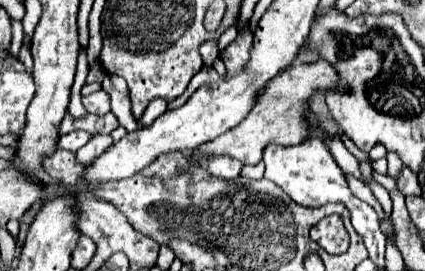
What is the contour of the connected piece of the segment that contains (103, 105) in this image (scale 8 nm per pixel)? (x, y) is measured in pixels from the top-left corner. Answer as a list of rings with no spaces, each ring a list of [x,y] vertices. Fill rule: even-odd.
[[[98,90],[90,96],[84,96],[82,101],[84,101],[84,108],[92,114],[106,114],[110,110],[110,96],[106,90]]]

